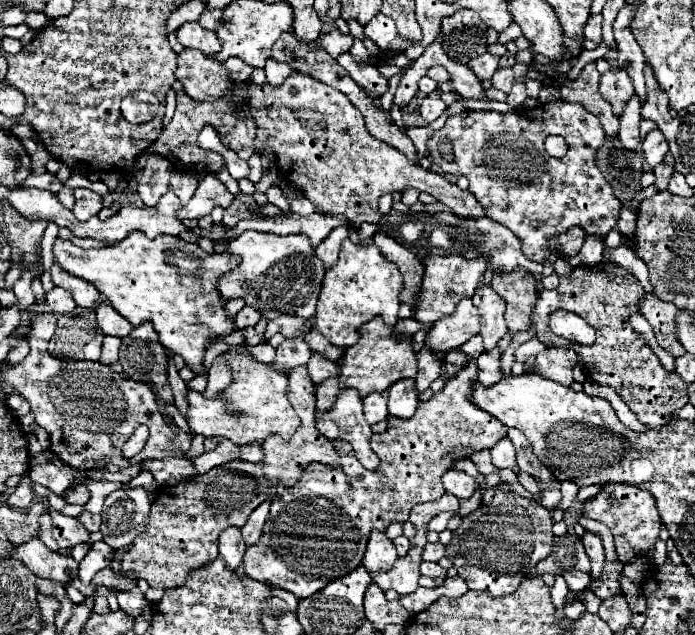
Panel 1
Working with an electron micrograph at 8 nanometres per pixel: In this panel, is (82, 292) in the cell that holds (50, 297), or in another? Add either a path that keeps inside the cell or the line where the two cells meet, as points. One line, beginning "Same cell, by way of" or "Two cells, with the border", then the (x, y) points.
Two cells, with the border (55, 286), (65, 288), (65, 290), (68, 290), (73, 295), (73, 300), (75, 301), (75, 304), (78, 306), (78, 310)

